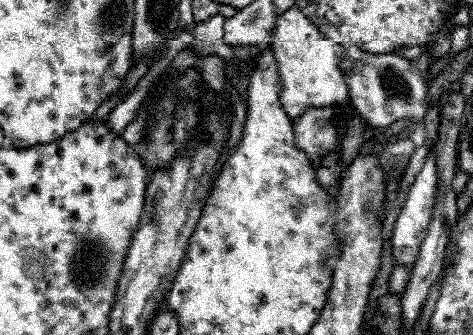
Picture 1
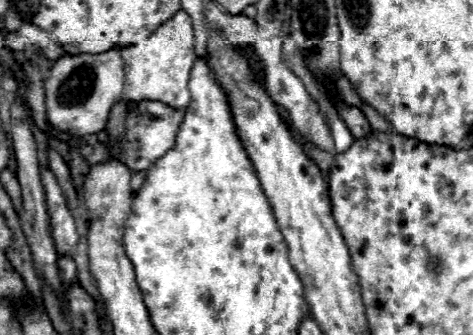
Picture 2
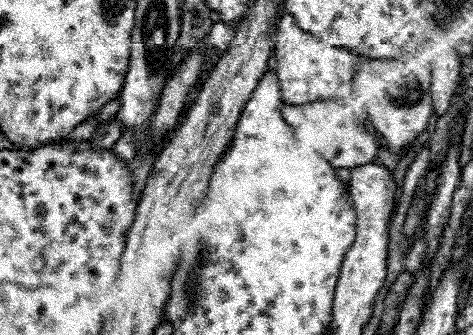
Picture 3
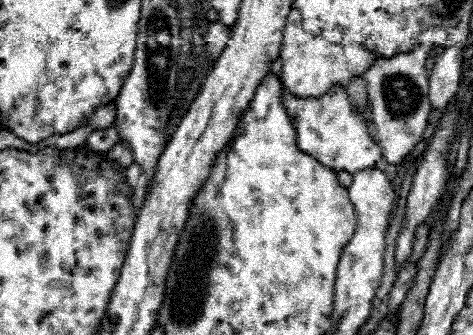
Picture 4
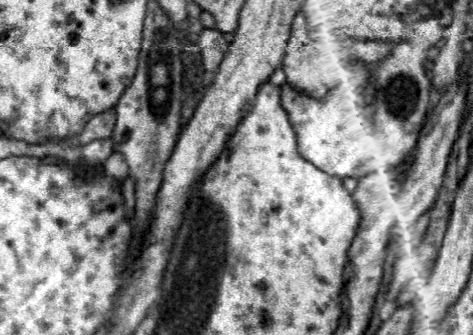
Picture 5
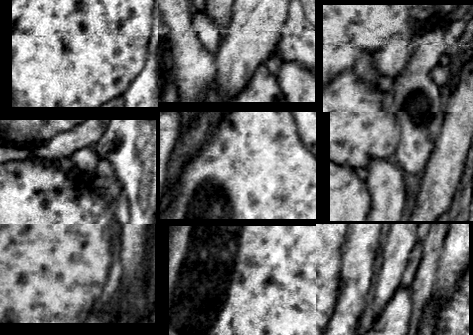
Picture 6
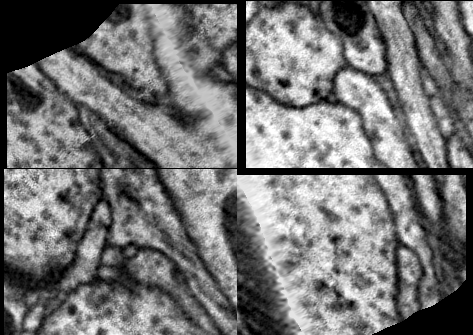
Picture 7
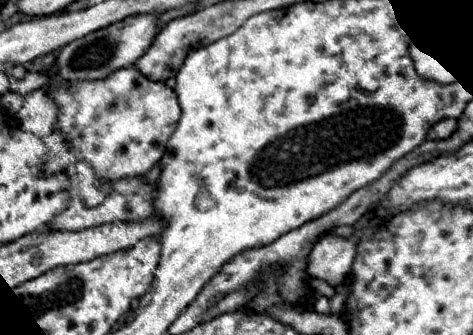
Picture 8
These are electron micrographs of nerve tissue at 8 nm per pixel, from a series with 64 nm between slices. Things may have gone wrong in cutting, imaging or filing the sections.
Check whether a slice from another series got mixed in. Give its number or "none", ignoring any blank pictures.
none

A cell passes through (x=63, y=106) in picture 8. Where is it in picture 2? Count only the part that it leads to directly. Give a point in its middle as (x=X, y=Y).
(x=150, y=128)

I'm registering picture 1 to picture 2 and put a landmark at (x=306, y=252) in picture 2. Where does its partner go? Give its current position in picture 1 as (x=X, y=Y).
(x=166, y=252)

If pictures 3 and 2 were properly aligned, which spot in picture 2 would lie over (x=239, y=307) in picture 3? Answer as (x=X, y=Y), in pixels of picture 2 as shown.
(x=237, y=310)

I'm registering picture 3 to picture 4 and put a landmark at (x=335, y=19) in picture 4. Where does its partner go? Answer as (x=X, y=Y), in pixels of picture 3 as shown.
(x=331, y=22)

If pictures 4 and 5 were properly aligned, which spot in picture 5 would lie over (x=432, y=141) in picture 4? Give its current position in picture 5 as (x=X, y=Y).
(x=430, y=135)

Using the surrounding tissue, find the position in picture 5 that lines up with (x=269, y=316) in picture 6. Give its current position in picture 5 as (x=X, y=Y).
(x=260, y=320)

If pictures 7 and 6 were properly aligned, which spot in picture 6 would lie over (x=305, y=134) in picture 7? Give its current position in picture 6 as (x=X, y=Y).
(x=305, y=179)

